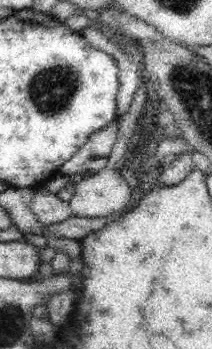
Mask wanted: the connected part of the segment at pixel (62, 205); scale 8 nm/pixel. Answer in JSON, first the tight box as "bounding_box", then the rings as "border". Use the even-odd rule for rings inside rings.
{"bounding_box":[30,187,73,226],"border":[[[45,187],[35,189],[30,207],[38,221],[47,226],[58,225],[73,214],[69,203],[62,201],[57,194],[50,193]]]}

